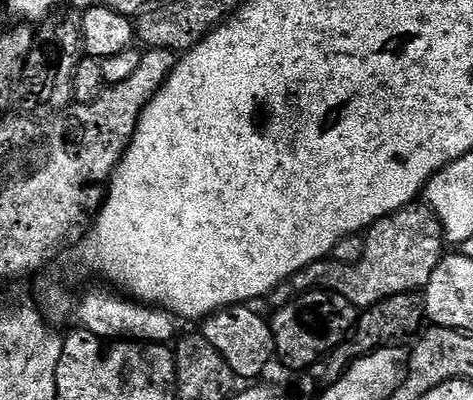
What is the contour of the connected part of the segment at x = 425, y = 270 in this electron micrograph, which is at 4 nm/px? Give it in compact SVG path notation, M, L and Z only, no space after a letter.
M427 204L403 206L393 214L386 215L368 227L363 239L362 260L325 260L302 268L272 291L270 302L273 302L273 307L279 308L290 304L312 290L329 290L338 296L346 296L346 300L350 300L350 304L354 304L357 311L363 312L392 296L423 291L434 268L438 268L446 253L444 229L436 213Z

